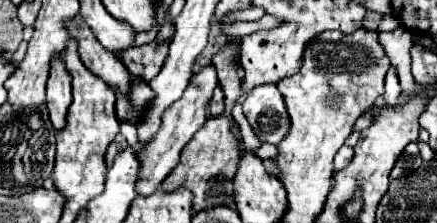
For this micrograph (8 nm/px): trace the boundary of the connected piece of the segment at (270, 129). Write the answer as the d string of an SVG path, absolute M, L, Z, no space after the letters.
M274 84L254 88L244 100L244 116L258 140L278 144L290 130L290 118L282 94Z

